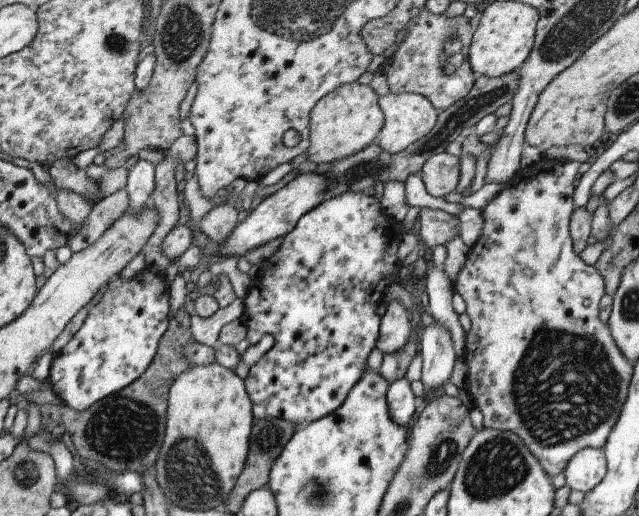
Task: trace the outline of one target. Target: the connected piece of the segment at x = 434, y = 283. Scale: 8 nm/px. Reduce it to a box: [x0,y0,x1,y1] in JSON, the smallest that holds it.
[422,265,465,357]

